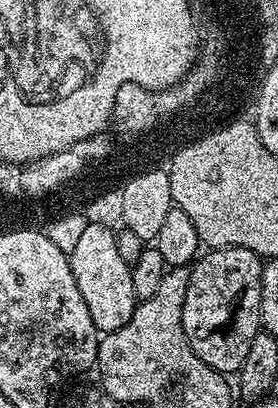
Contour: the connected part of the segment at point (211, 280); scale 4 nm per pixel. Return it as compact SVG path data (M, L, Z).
M238 246L210 249L192 263L187 300L183 300L183 332L195 356L220 374L236 375L243 360L247 360L255 336L262 333L259 316L262 265L261 255Z

